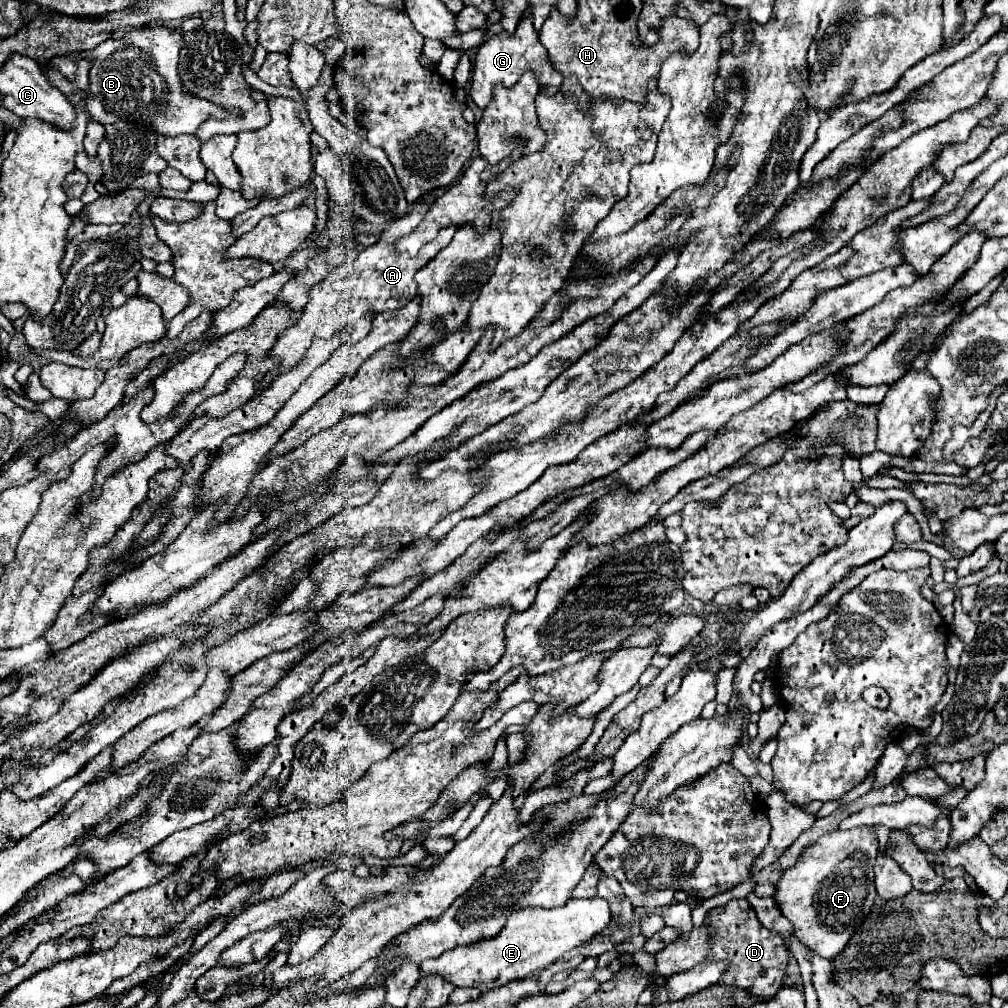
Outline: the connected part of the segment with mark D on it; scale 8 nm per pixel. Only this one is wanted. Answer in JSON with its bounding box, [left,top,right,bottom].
[706,898,788,998]

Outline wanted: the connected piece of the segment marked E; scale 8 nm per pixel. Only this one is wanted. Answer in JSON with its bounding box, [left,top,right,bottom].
[422,898,610,990]

